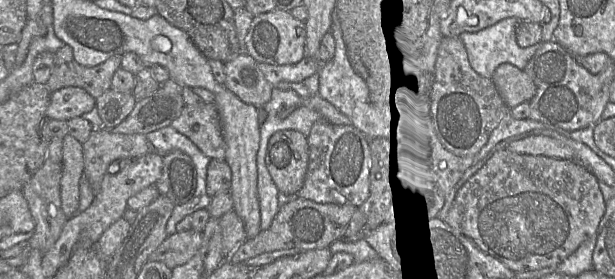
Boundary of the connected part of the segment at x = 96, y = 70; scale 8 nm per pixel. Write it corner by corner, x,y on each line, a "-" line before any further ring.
65,44
55,53
46,86
50,92
69,86
80,87
97,99
111,88
113,75
121,66
121,57
115,55
99,65
87,67
74,59
72,48

